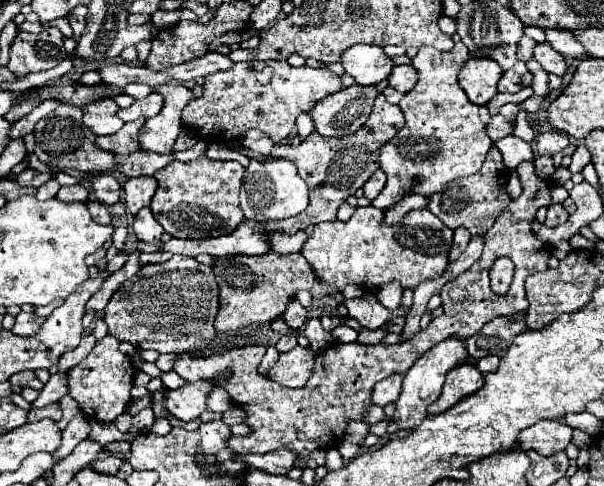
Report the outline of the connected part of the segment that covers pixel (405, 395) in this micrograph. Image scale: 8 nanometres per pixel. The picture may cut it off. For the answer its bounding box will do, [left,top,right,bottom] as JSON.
[393,337,469,429]

